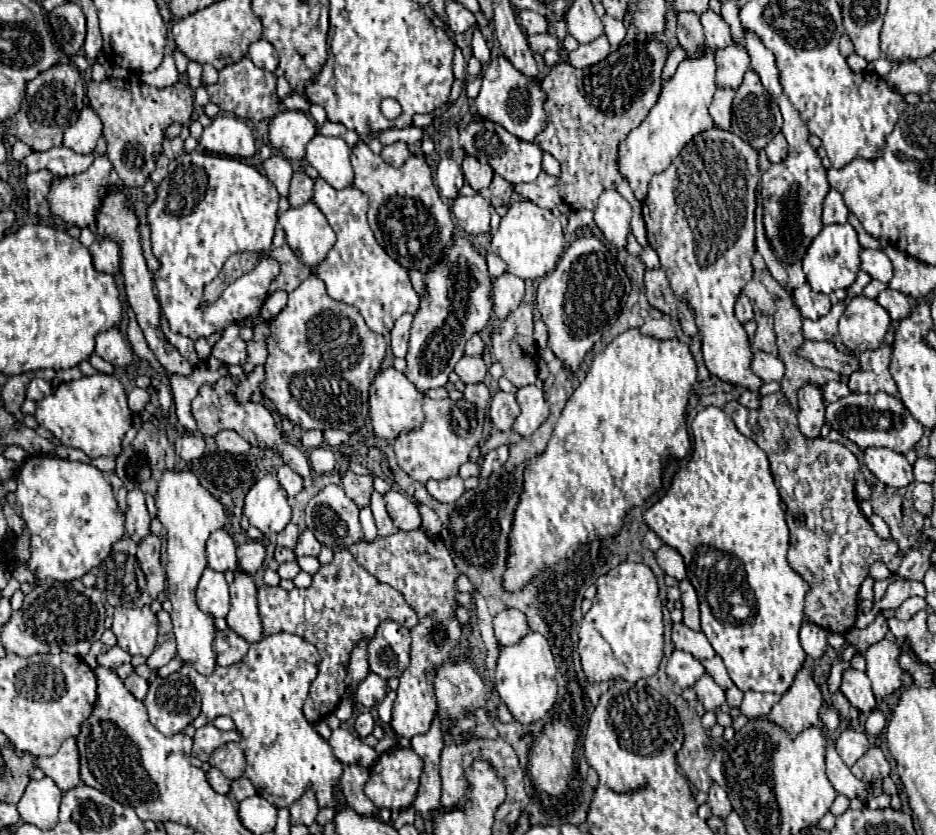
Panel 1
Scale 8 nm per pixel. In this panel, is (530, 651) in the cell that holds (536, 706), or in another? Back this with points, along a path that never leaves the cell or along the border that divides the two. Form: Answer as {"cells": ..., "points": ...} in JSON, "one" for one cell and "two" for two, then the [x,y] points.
{"cells":"one","points":[[531,679]]}

